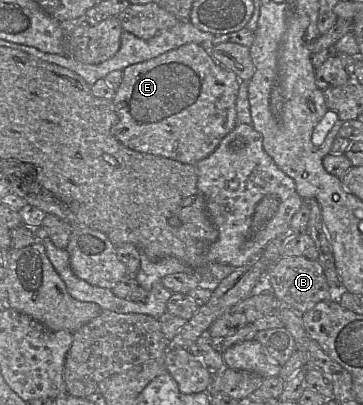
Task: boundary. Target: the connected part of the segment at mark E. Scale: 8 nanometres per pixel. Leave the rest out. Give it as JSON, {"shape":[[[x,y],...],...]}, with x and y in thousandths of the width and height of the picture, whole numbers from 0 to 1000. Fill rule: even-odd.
{"shape":[[[507,109],[421,146],[358,160],[336,178],[333,205],[309,244],[325,286],[314,336],[364,370],[540,407],[584,380],[656,304],[650,242],[664,198],[595,153],[567,111]]]}

